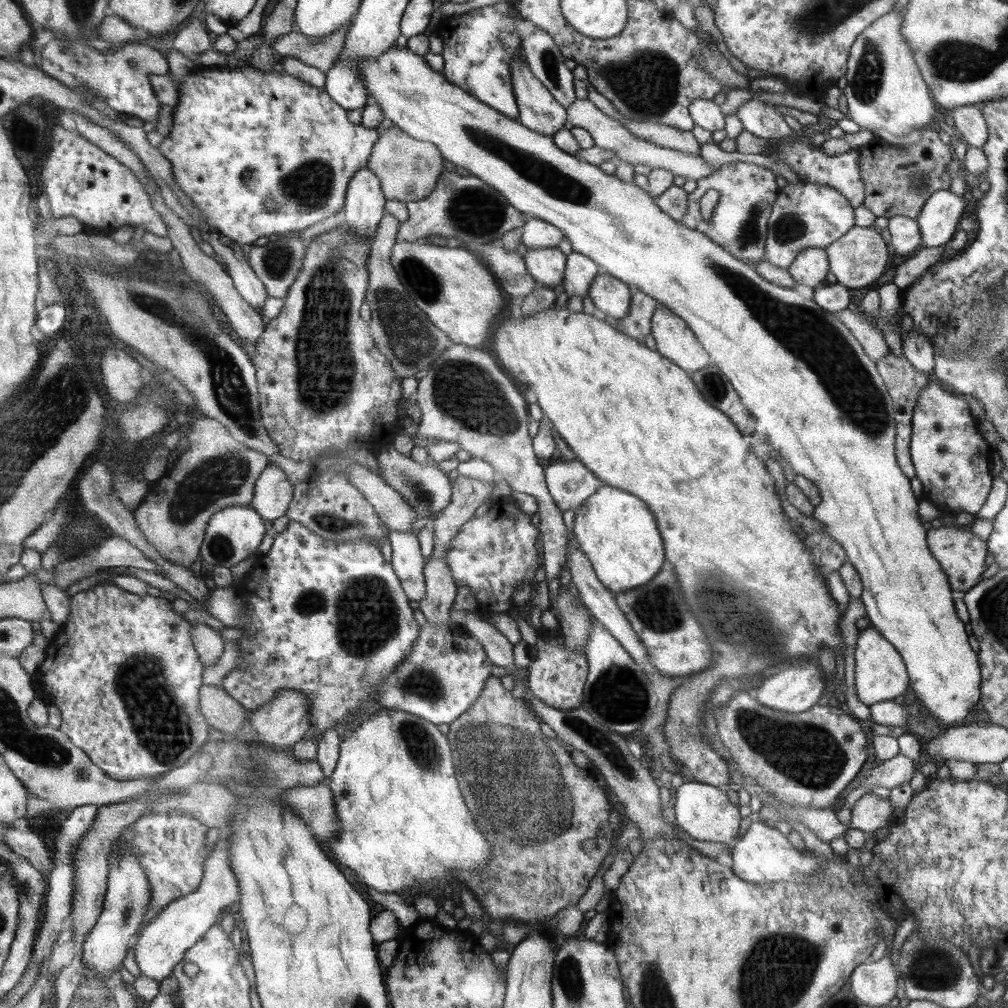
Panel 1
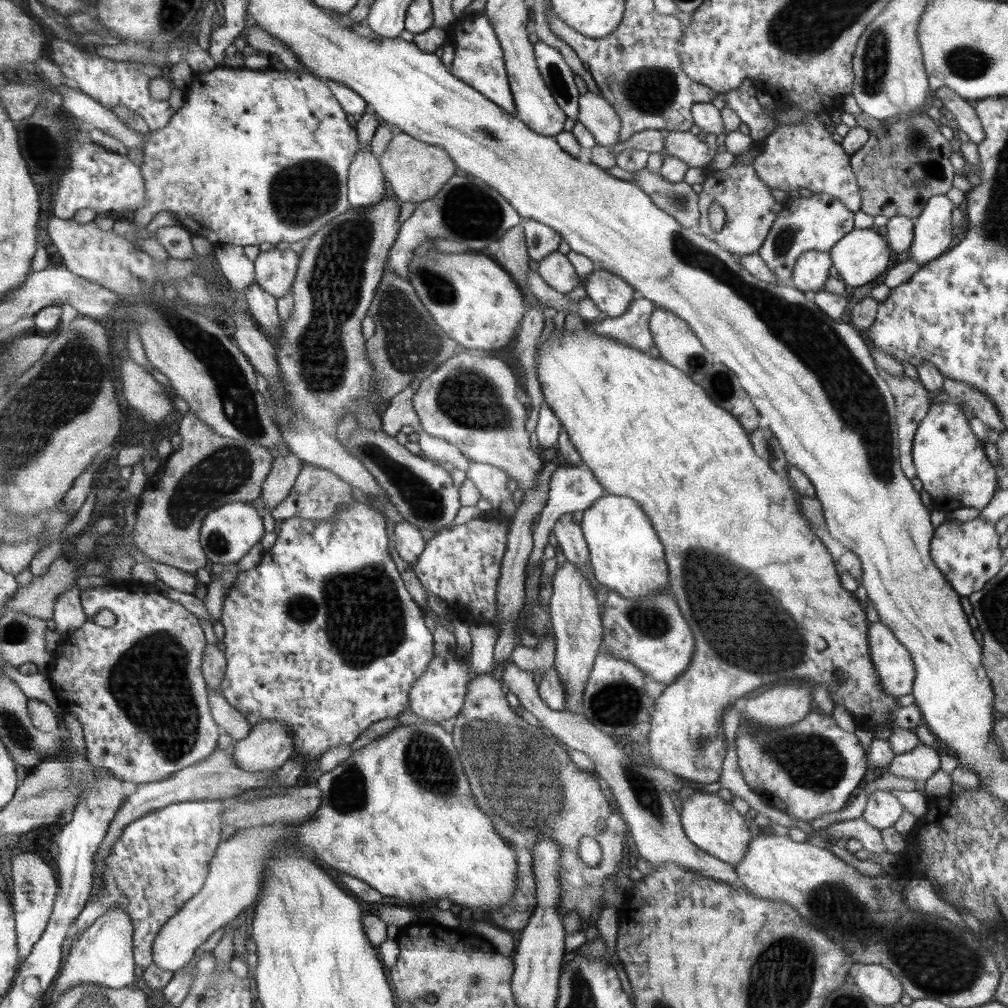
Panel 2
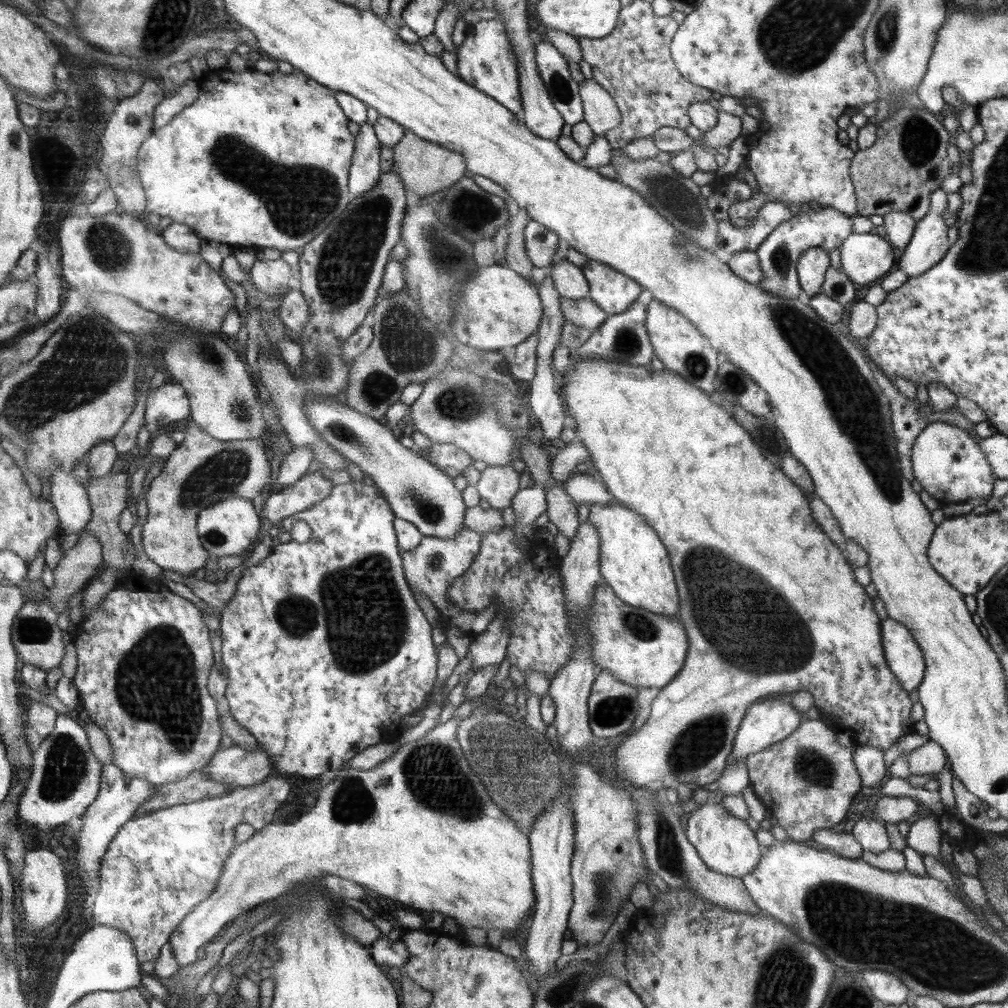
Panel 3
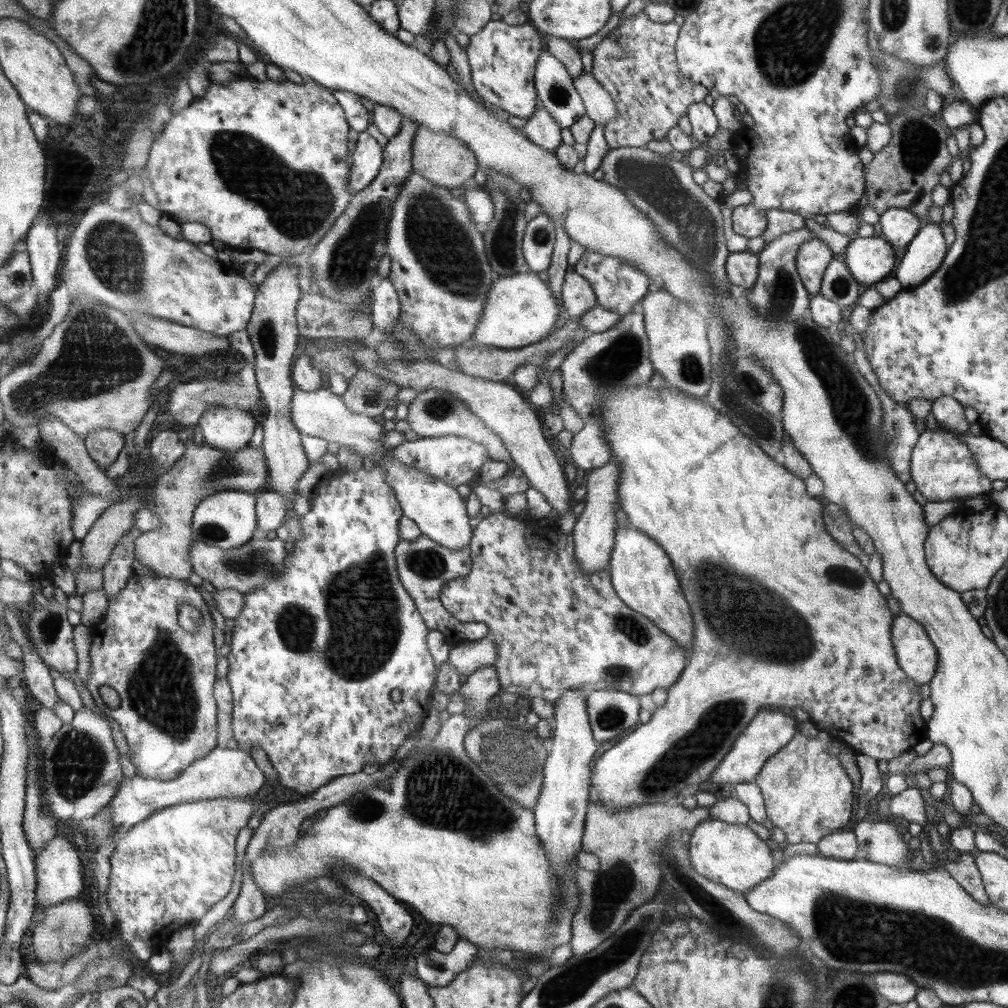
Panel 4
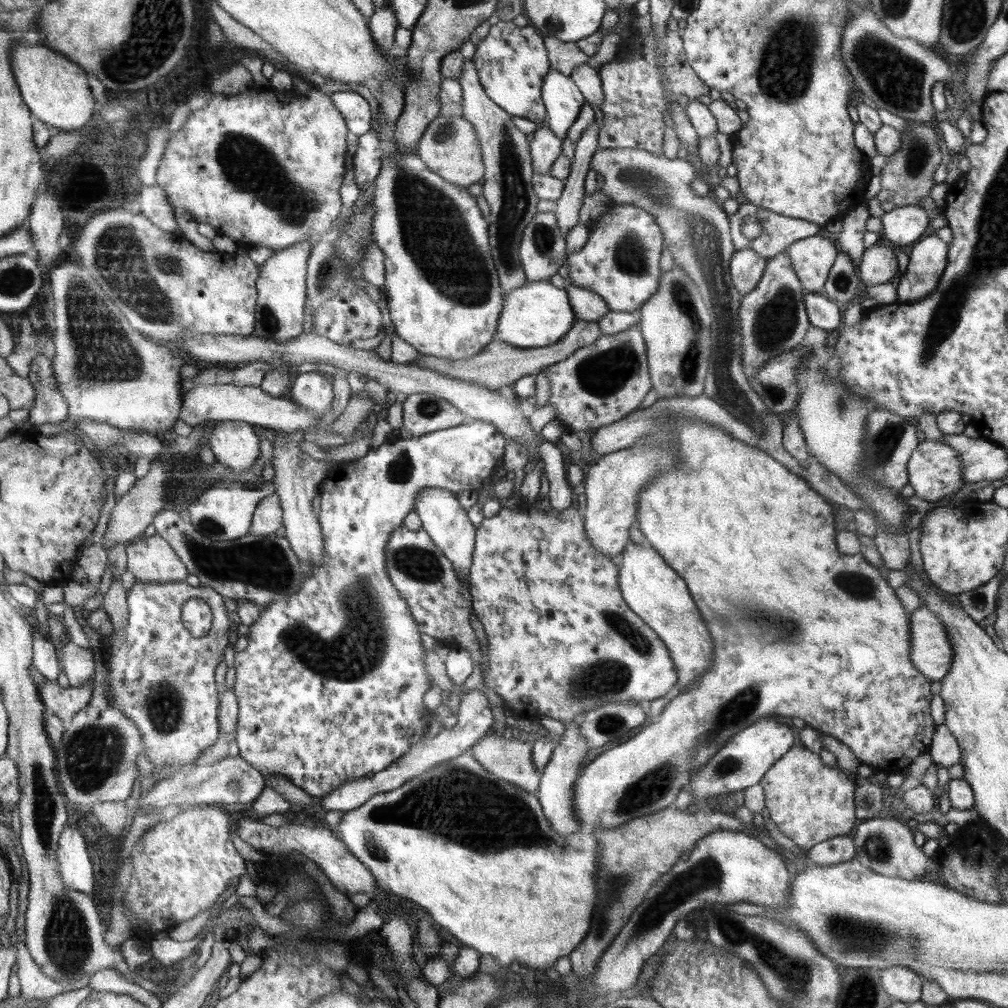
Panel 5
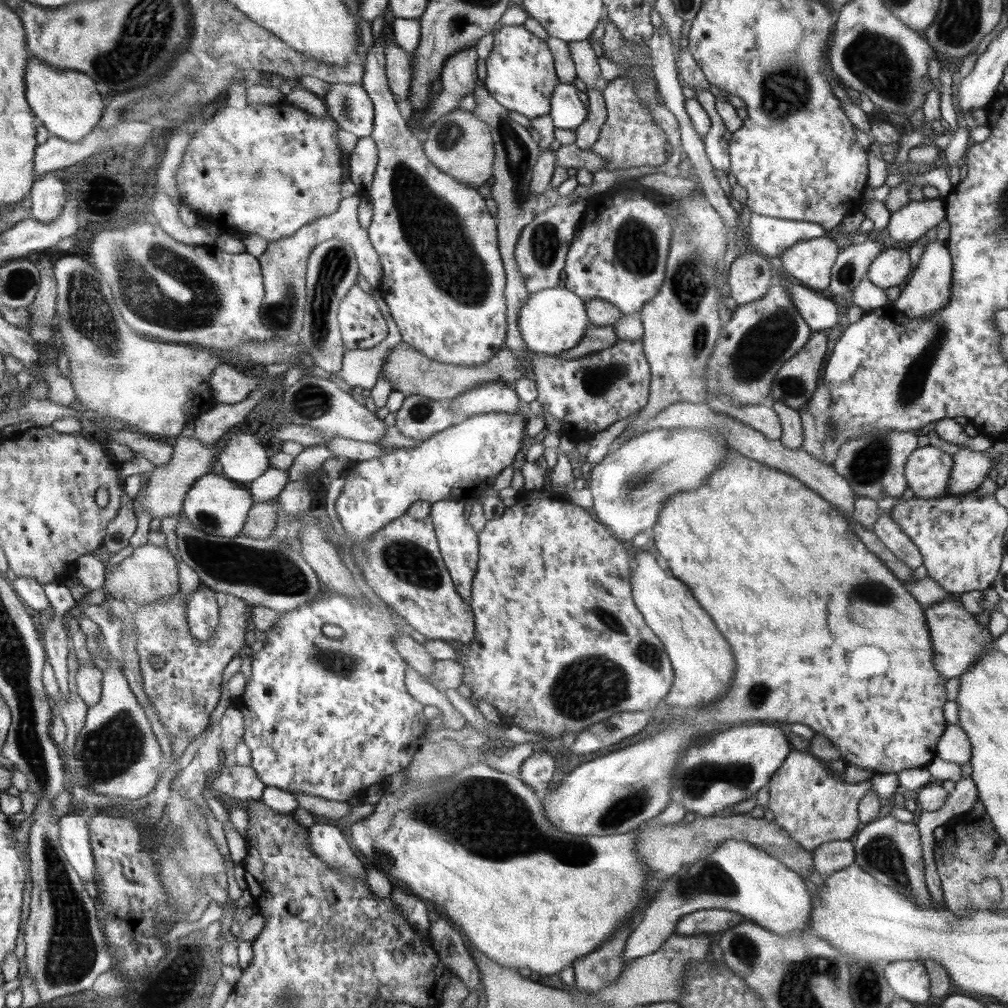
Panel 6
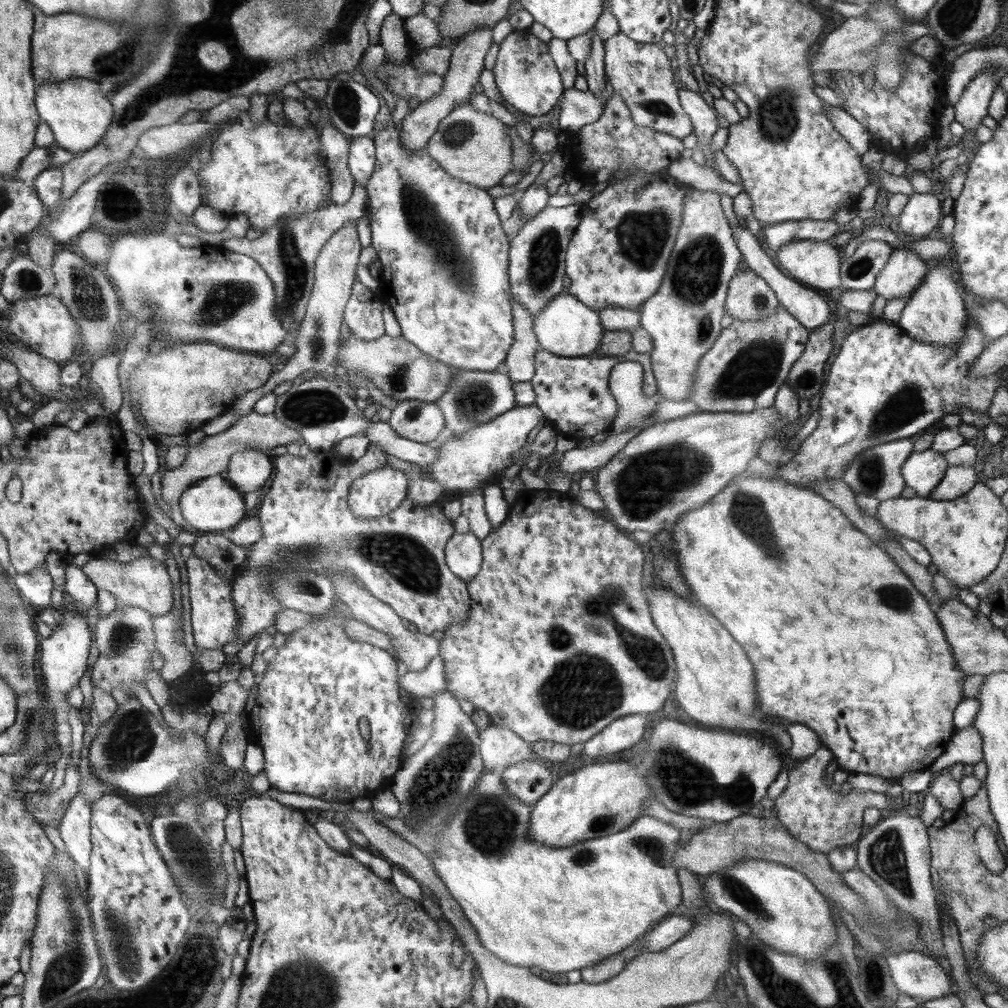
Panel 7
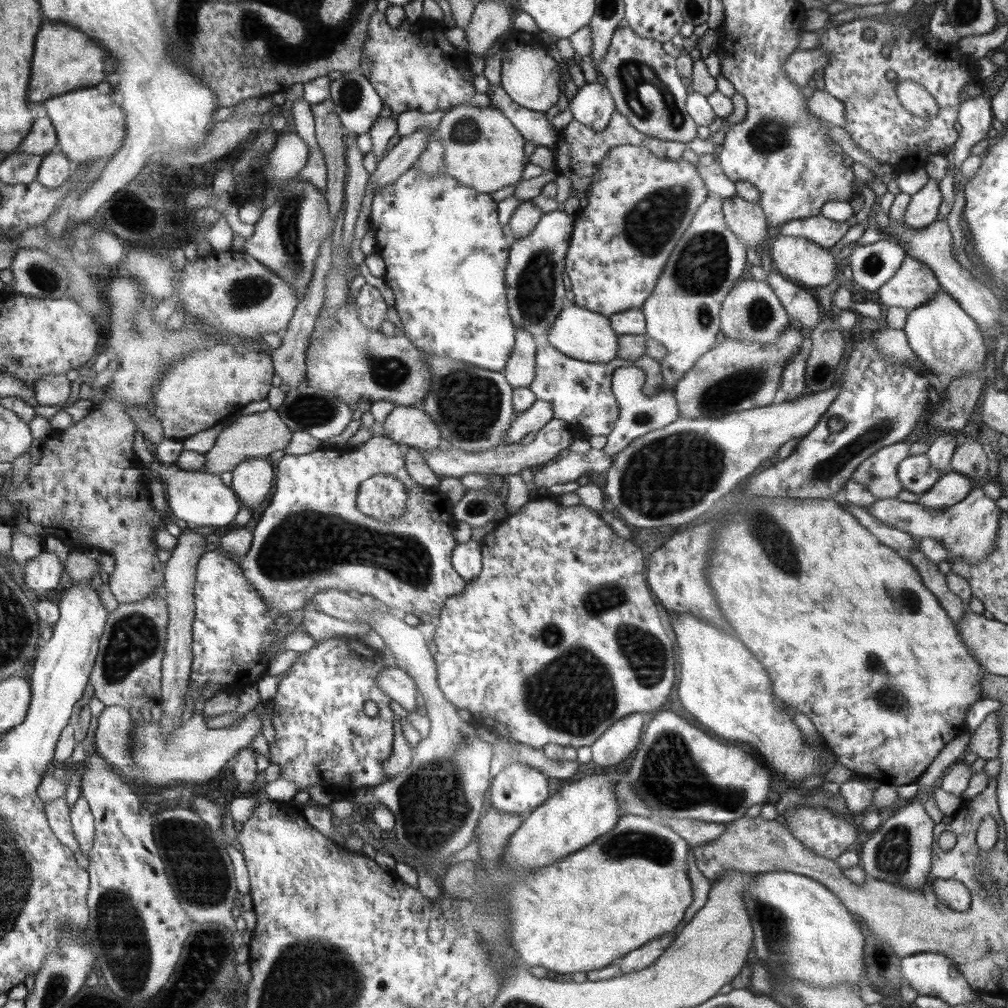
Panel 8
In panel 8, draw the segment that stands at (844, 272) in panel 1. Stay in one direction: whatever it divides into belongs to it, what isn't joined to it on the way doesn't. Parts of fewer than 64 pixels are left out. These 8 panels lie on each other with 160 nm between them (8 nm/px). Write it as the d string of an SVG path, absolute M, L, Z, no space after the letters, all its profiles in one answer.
M907 255L899 270L877 292L880 303L910 312L928 302L940 288L930 268Z

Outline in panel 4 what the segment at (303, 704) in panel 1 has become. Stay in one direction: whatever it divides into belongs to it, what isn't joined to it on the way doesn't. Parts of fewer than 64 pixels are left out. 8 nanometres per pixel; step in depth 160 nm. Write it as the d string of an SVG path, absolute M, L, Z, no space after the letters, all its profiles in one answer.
M214 748L205 758L196 760L174 780L160 780L142 777L123 778L116 795L110 801L111 830L113 835L125 834L132 826L146 820L153 812L178 804L213 799L252 798L264 786L265 776L254 763L250 753L241 749Z

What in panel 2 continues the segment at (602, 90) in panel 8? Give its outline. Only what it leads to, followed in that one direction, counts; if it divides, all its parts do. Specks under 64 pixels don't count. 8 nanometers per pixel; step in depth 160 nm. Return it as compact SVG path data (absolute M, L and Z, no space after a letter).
M538 41L532 44L532 48L534 48L537 67L554 100L567 118L576 121L579 113L580 92L573 79L573 70L552 45Z

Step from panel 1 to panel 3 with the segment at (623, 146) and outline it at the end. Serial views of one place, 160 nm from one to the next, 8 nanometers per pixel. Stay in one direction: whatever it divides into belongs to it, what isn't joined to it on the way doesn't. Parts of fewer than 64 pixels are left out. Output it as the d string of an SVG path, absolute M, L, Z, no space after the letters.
M584 79L579 85L579 95L583 102L583 121L589 124L595 135L603 136L612 128L621 123L621 112L614 102L612 96L608 94L594 79Z

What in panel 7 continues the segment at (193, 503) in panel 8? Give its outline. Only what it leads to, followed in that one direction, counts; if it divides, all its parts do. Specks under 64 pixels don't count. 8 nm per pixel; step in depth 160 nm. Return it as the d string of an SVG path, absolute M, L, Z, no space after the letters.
M216 474L197 480L182 492L179 507L185 522L200 533L220 533L232 530L246 517L244 494L227 479Z

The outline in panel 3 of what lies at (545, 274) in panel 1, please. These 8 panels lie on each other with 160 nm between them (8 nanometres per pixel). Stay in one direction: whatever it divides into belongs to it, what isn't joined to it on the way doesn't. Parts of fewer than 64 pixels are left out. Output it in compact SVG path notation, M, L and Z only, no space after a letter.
M562 257L553 262L549 271L552 284L559 296L570 300L588 298L589 284L581 272L581 267L576 267Z

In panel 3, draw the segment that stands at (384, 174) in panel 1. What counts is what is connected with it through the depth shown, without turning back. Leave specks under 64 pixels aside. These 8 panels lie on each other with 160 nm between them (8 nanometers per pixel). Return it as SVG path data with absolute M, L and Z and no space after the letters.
M406 130L400 142L393 148L393 164L404 183L405 190L412 190L420 197L448 189L464 177L467 166L465 158L457 152L448 150L442 145L421 139L413 132Z

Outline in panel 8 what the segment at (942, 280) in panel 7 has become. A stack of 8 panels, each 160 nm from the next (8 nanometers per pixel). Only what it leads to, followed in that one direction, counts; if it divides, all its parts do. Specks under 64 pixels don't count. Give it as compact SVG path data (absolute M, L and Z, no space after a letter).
M942 288L928 302L908 312L903 331L920 362L935 375L946 374L958 379L985 368L988 348L984 347L980 327Z

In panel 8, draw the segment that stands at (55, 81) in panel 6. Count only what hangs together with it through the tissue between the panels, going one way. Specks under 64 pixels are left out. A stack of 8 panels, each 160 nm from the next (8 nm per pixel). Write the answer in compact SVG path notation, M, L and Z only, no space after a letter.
M96 87L78 88L45 100L44 113L50 117L61 152L73 165L105 164L122 146L126 134L125 114L110 94L101 94Z

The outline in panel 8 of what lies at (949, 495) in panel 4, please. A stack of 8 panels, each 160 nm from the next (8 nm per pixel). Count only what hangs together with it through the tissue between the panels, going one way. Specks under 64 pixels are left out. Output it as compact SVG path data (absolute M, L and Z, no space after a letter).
M924 453L907 456L897 470L903 488L916 494L922 494L932 488L942 474L930 464Z

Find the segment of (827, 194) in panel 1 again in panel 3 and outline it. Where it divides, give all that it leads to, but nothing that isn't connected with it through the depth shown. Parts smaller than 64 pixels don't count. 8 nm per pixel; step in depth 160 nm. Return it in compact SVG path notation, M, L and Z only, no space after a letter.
M830 206L812 207L807 212L798 213L779 224L760 244L755 254L758 256L760 268L766 280L762 288L780 298L794 300L801 291L797 276L797 263L800 254L808 248L820 248L825 251L839 249L842 241L853 233L853 222L850 216Z

